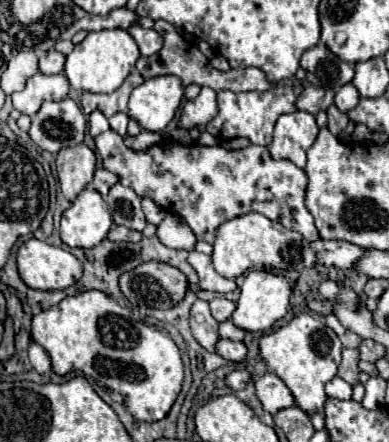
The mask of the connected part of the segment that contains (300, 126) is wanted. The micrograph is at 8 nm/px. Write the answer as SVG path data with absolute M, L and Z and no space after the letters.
M304 110L290 112L278 118L272 144L268 146L274 160L290 160L298 168L306 166L306 152L318 138L316 116Z

